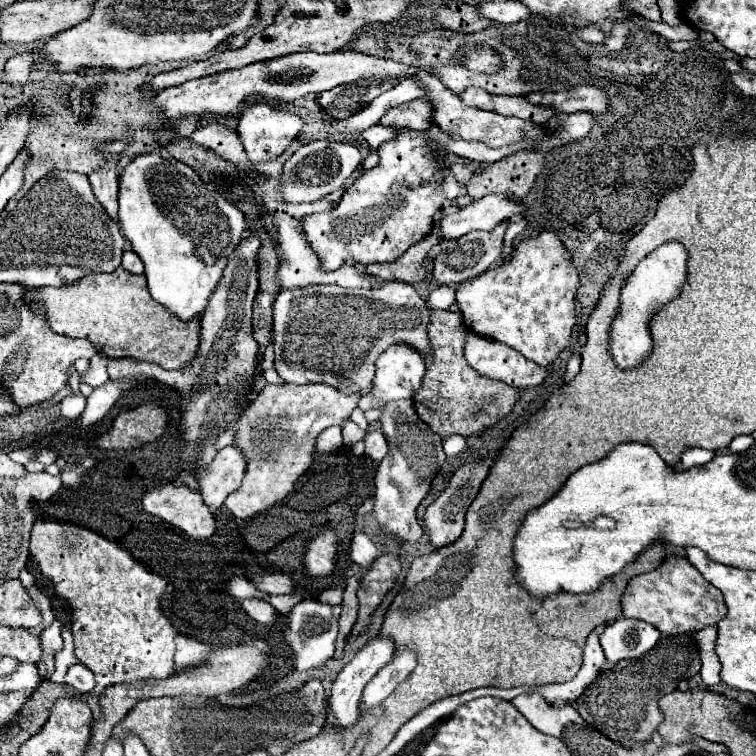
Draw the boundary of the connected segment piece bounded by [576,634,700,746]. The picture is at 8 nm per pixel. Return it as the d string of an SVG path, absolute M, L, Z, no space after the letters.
M694 634L664 636L654 650L634 660L620 660L614 668L598 674L596 682L576 700L578 712L604 736L624 744L638 746L648 742L652 732L662 722L662 710L658 700L678 688L682 680L690 680L700 672L700 650L694 642Z

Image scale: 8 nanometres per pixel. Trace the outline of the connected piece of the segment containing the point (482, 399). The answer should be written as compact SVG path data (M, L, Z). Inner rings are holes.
M432 310L430 312L430 342L432 342L432 354L424 356L426 360L426 376L424 376L424 388L416 392L414 406L418 416L440 436L446 438L450 434L462 434L462 436L476 436L488 426L496 424L500 418L504 418L508 412L512 412L516 398L520 396L518 388L512 388L504 382L488 380L480 374L476 374L466 362L464 362L464 334L466 326L460 312L450 310ZM476 406L492 406L492 410L484 418L472 418L472 410Z

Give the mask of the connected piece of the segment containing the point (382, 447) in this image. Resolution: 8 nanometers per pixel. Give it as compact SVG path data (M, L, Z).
M372 432L372 434L368 434L364 438L364 442L366 442L366 454L372 460L376 460L376 462L380 462L386 456L386 452L388 452L388 442L386 440L380 440L378 436L380 436L378 432Z

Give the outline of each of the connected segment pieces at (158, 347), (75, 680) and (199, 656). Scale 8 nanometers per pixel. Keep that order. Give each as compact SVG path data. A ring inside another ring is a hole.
M122 266L110 274L88 274L74 284L58 288L30 288L24 300L36 314L44 316L52 332L68 338L86 338L108 358L138 358L174 370L186 366L200 344L200 322L184 324L172 318L164 306L150 298L146 278L128 274Z
M76 662L74 666L68 668L68 672L64 676L64 684L72 686L74 690L80 690L80 692L90 692L94 688L94 678L92 678L92 672L88 670L88 666L84 666L82 662Z
M176 636L174 666L176 666L176 668L182 668L182 666L196 666L196 664L204 662L210 648L212 648L210 644L198 642L198 640L194 640L194 638Z

